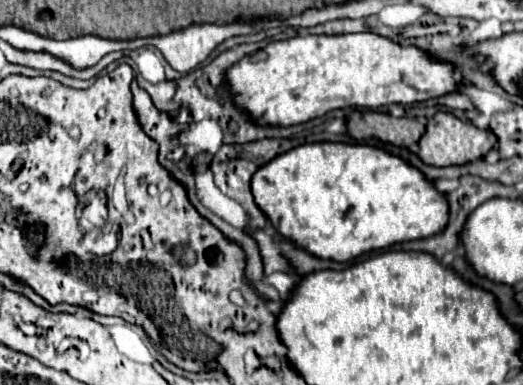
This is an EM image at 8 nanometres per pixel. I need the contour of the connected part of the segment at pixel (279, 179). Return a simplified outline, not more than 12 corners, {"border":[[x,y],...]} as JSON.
{"border":[[370,145],[258,167],[284,239],[338,263],[436,235],[446,203]]}

